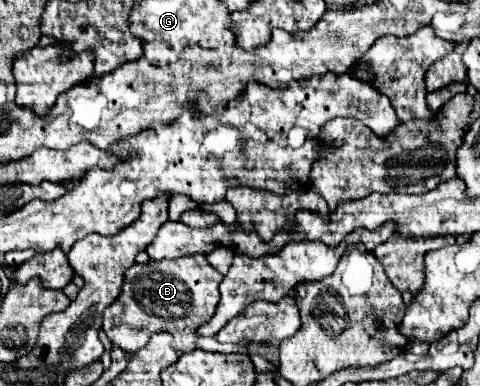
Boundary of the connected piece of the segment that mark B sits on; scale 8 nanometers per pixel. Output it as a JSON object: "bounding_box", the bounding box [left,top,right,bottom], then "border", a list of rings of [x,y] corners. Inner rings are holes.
{"bounding_box":[104,255,222,351],"border":[[[186,255],[180,259],[164,259],[164,261],[146,261],[146,263],[134,263],[124,273],[124,287],[118,299],[104,311],[104,331],[110,341],[114,341],[120,349],[132,351],[142,347],[142,339],[150,339],[150,333],[166,331],[178,341],[178,351],[192,351],[196,337],[196,327],[200,323],[206,323],[214,311],[216,303],[220,299],[218,285],[222,281],[222,275],[210,267],[206,261],[206,255]]]}

